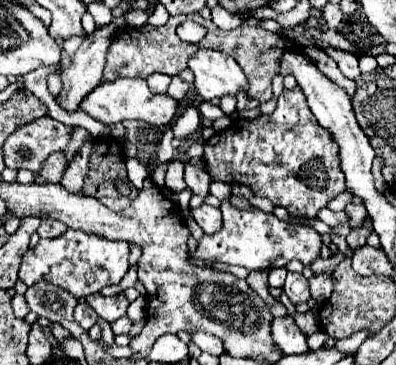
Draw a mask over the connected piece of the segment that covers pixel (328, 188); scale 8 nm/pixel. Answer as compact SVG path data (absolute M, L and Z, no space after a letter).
M298 87L280 95L272 115L236 119L226 131L210 137L204 143L204 161L218 181L248 185L256 195L284 207L292 217L316 217L330 199L346 191L336 147L332 147L328 131L316 127Z

